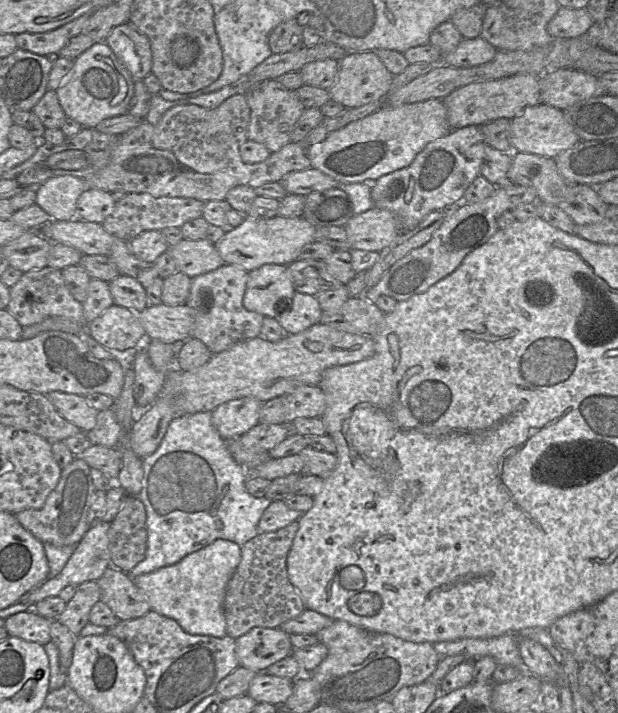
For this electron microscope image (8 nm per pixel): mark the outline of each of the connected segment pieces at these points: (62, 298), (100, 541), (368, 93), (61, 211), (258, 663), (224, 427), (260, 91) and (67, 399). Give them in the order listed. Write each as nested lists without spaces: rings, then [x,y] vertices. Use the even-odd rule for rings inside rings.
[[[51,267],[33,269],[23,273],[16,284],[10,287],[7,310],[22,327],[39,323],[51,316],[69,318],[80,324],[85,323],[83,305],[67,289],[62,270]]]
[[[99,521],[91,526],[78,544],[62,571],[53,578],[48,578],[39,586],[34,588],[29,595],[31,604],[36,604],[47,597],[58,596],[60,591],[69,585],[80,585],[87,581],[97,581],[111,566],[111,555],[109,549],[108,530],[110,524],[105,521]]]
[[[375,52],[347,53],[338,62],[337,78],[328,90],[329,96],[331,100],[345,108],[356,108],[373,101],[383,101],[391,92],[393,77]]]
[[[65,175],[47,180],[37,191],[36,204],[56,221],[69,221],[77,217],[79,196],[87,190],[85,180]]]
[[[254,627],[235,639],[235,651],[239,666],[258,674],[291,655],[293,646],[281,628]]]
[[[251,397],[225,402],[212,411],[212,424],[224,440],[240,438],[259,423],[262,403]]]
[[[266,80],[251,88],[245,97],[250,109],[248,140],[263,144],[271,153],[279,151],[290,142],[294,125],[305,109],[296,92],[287,89],[277,80]]]
[[[59,391],[45,394],[57,411],[83,432],[88,433],[97,423],[98,412],[85,396]]]

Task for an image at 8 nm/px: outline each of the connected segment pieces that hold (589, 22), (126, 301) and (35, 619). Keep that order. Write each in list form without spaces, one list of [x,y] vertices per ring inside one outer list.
[[[560,7],[547,25],[553,39],[576,38],[585,35],[593,26],[594,20],[586,8]]]
[[[119,275],[109,282],[109,288],[115,305],[137,314],[149,306],[146,289],[132,277]]]
[[[33,610],[21,611],[5,619],[8,636],[18,637],[41,645],[51,641],[49,619]]]

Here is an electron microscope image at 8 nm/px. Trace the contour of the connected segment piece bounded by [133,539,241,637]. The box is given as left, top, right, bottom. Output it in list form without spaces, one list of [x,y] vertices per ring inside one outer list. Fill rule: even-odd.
[[[217,539],[208,546],[188,554],[174,565],[139,575],[133,580],[146,596],[151,610],[175,620],[187,633],[224,637],[227,635],[224,613],[226,589],[240,561],[241,546],[230,540]]]

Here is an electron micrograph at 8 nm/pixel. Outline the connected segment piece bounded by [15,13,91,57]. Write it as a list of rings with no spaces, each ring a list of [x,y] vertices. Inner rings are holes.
[[[83,14],[49,32],[16,34],[17,47],[38,55],[56,57],[72,37],[82,32],[90,14]]]

